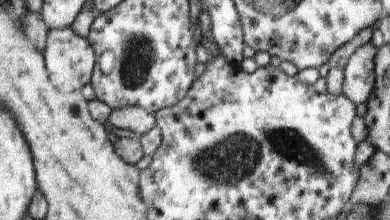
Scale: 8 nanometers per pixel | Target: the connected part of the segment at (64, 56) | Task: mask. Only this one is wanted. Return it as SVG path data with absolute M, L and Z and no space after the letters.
M71 27L48 30L43 56L49 78L60 92L82 90L91 82L95 62L100 59L97 57L91 42L78 36Z

